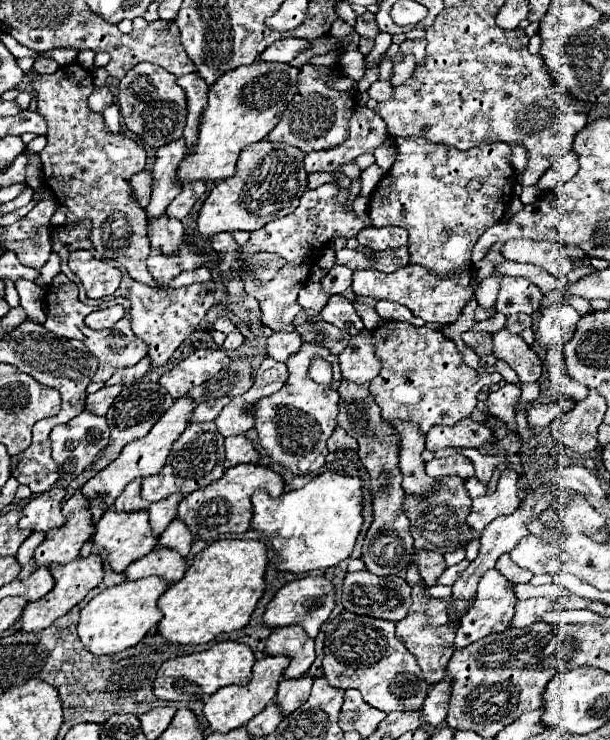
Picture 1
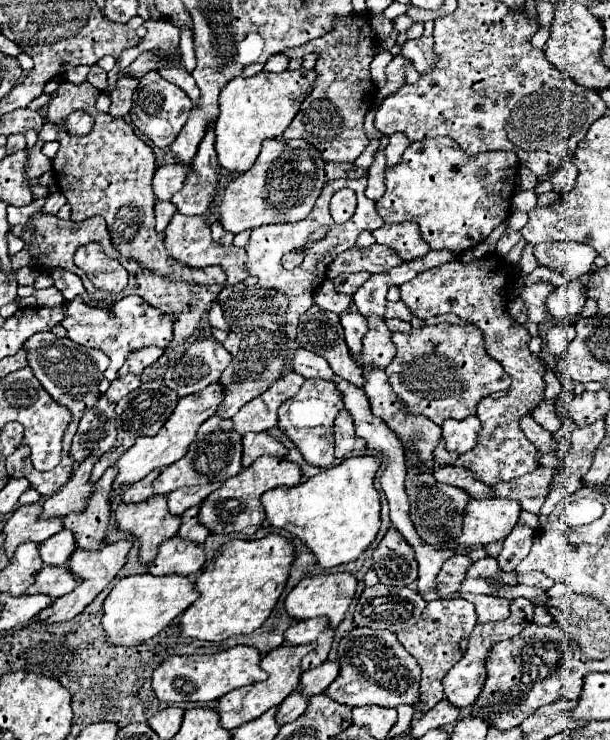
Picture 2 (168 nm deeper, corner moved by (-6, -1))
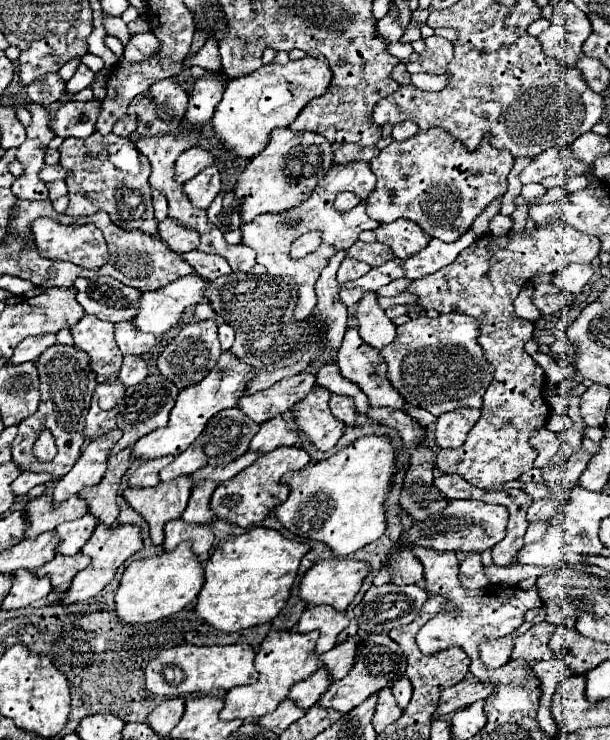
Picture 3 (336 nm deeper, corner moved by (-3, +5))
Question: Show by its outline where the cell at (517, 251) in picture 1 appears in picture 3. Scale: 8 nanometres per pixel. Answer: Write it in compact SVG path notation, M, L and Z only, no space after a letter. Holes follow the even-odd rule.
M502 214L494 216L494 218L490 220L490 228L492 228L492 234L494 234L494 236L504 236L504 234L508 234L508 232L510 232L510 216L502 216Z

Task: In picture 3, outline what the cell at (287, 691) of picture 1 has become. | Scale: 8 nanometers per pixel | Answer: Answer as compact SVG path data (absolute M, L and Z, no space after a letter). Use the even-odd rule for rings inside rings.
M362 636L348 638L346 642L336 644L332 650L318 656L318 660L322 662L322 668L328 668L328 676L332 676L332 680L340 680L350 672L356 656L356 646L360 640Z

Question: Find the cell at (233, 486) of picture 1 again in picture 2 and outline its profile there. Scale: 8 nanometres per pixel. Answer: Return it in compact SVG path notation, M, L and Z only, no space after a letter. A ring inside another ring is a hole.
M261 456L259 460L255 460L255 464L241 470L235 478L225 480L225 484L215 494L207 496L207 500L201 504L199 522L207 526L213 534L253 536L265 520L265 510L259 500L261 494L277 486L295 486L299 482L301 482L301 468L295 462L289 462L287 458Z

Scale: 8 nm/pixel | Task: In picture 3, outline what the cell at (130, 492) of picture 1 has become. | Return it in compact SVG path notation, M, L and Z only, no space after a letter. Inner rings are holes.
M164 456L164 458L156 458L150 462L144 462L130 478L128 478L128 486L130 488L148 488L148 486L156 486L160 482L158 472L168 466L174 460L174 456Z

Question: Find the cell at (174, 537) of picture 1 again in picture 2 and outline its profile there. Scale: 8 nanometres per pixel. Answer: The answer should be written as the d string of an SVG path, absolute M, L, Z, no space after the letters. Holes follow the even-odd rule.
M199 506L187 510L183 516L181 516L183 524L181 524L181 530L179 530L179 536L183 540L193 540L197 544L203 544L205 538L209 536L209 530L199 522Z

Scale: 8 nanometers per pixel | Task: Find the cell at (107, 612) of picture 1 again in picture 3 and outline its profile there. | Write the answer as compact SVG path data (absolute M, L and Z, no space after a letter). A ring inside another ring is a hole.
M188 542L180 544L174 552L134 560L130 566L126 566L120 586L114 594L116 616L122 624L156 622L190 606L196 600L202 584L204 584L204 570L198 558L192 554Z

